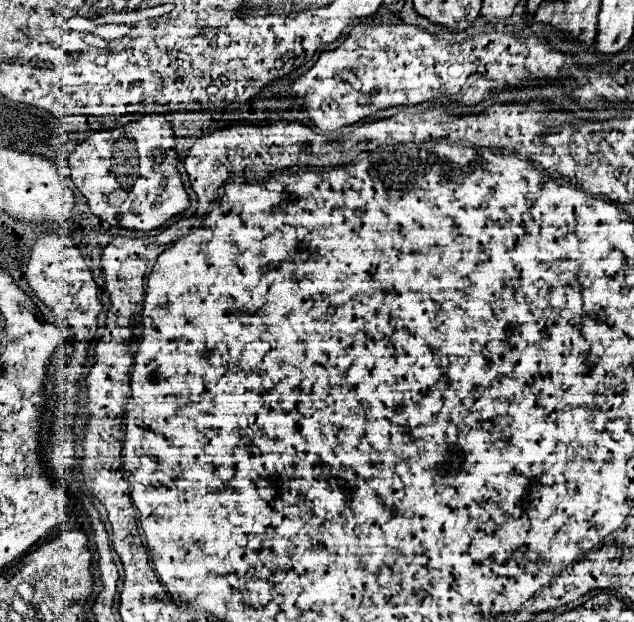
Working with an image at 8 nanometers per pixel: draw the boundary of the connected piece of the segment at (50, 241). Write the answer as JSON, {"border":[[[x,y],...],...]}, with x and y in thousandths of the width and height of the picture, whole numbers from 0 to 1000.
{"border":[[[65,376],[49,402],[49,415],[43,424],[43,453],[46,463],[58,473],[65,486],[71,486],[90,511],[109,514],[115,547],[147,547],[156,527],[156,502],[162,495],[153,476],[153,457],[147,450],[144,434],[137,431],[125,399],[112,392],[109,379],[96,376]]]}

